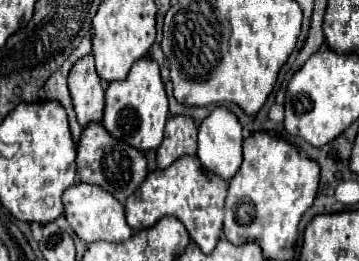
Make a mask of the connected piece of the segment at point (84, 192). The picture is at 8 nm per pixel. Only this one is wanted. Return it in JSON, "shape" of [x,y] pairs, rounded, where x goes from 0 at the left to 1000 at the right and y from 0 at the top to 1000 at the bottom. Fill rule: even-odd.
{"shape":[[[206,705],[206,713],[195,713],[178,736],[173,774],[178,774],[178,828],[195,858],[195,874],[240,935],[256,935],[256,927],[273,927],[273,920],[351,927],[368,904],[368,874],[351,851],[340,782],[312,743],[267,720],[262,705]]]}

